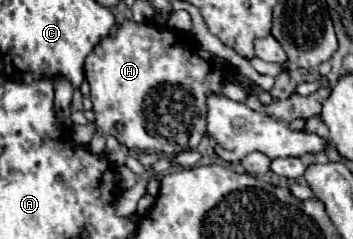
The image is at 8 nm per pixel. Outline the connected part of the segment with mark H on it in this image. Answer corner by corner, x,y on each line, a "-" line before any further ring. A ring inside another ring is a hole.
124,20
118,24
114,36
106,36
94,46
86,58
84,70
90,84
90,98
94,102
96,126
104,134
114,136
128,150
172,156
186,148
194,150
200,144
206,134
206,94
222,96
222,86
234,82
234,68
224,58
198,46
192,34
178,34
176,30
156,26
158,24
154,22
136,24
134,20
-
118,124
122,130
116,128

